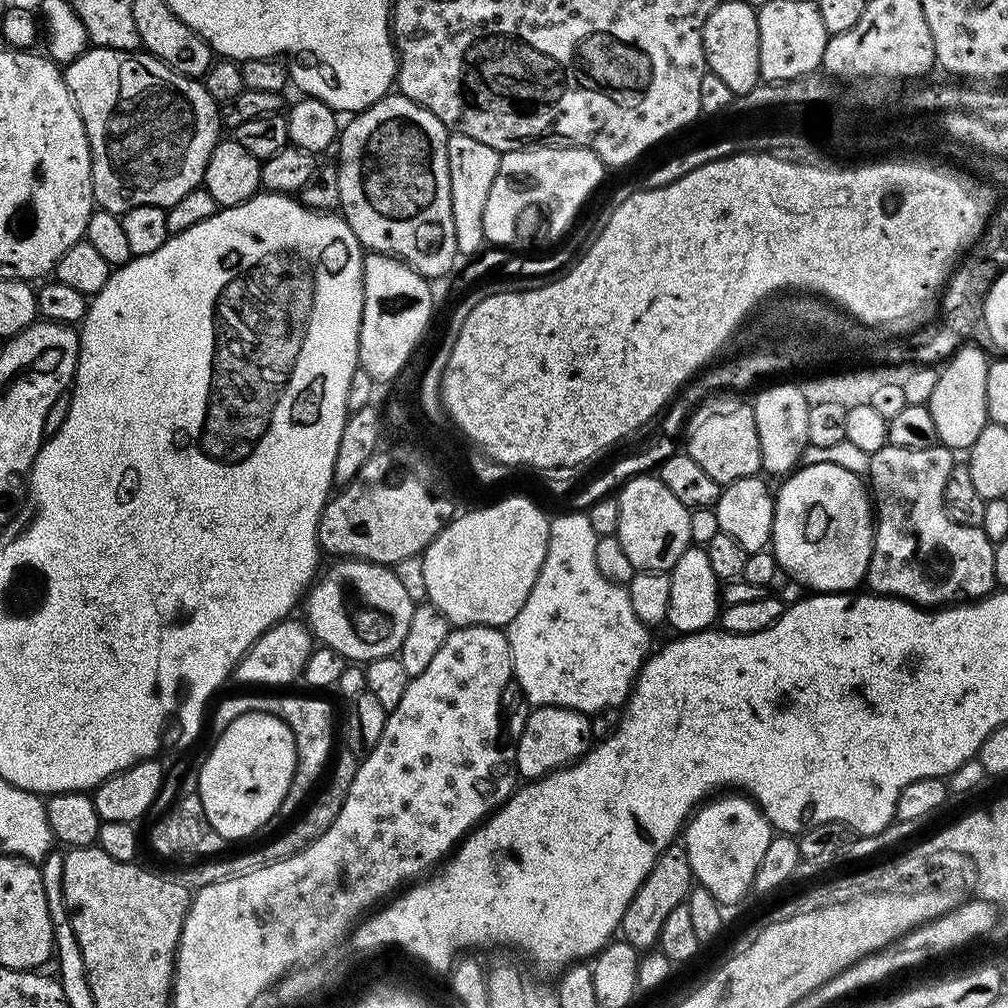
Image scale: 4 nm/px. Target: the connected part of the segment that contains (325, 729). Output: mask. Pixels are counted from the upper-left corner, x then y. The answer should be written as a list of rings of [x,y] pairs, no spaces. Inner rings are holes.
[[[308,695],[312,696],[288,696],[284,700],[284,708],[280,709],[276,709],[276,700],[272,696],[228,696],[216,708],[216,716],[220,722],[233,720],[235,716],[241,716],[255,710],[278,717],[282,722],[286,722],[286,726],[290,726],[290,730],[294,734],[296,773],[292,779],[292,784],[288,787],[286,798],[266,825],[267,831],[272,831],[272,834],[287,829],[297,819],[298,813],[305,807],[306,801],[313,795],[314,789],[317,787],[316,779],[320,775],[322,775],[321,777],[325,775],[334,756],[332,735],[336,732],[336,724],[332,721],[332,708],[320,697],[323,695]],[[312,787],[314,787],[313,792]]]

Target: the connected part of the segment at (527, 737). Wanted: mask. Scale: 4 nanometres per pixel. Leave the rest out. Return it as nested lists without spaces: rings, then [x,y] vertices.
[[[562,706],[533,707],[526,718],[526,730],[515,737],[516,760],[514,768],[525,781],[541,780],[542,777],[557,772],[580,760],[593,747],[593,721],[585,713]]]

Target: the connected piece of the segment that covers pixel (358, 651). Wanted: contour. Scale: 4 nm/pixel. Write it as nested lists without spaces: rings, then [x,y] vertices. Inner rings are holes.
[[[340,558],[332,563],[336,564],[323,569],[302,604],[302,616],[313,637],[348,662],[397,655],[414,607],[407,586],[392,573],[395,571],[391,567],[372,564],[369,560]]]

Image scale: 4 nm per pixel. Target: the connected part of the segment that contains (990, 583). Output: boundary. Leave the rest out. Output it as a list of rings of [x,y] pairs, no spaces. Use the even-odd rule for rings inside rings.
[[[936,443],[926,450],[906,450],[902,446],[885,444],[882,450],[873,452],[870,455],[870,470],[866,473],[867,483],[870,485],[870,500],[874,505],[874,535],[872,538],[872,553],[868,563],[868,575],[866,584],[873,593],[881,596],[897,596],[900,600],[908,600],[911,604],[919,604],[921,608],[935,610],[941,606],[948,606],[965,592],[965,597],[979,598],[987,596],[997,587],[994,560],[994,540],[984,533],[983,527],[975,528],[974,526],[962,526],[950,518],[950,514],[944,508],[944,491],[946,490],[946,478],[950,478],[950,470],[954,463],[953,449],[944,447],[941,443]]]

